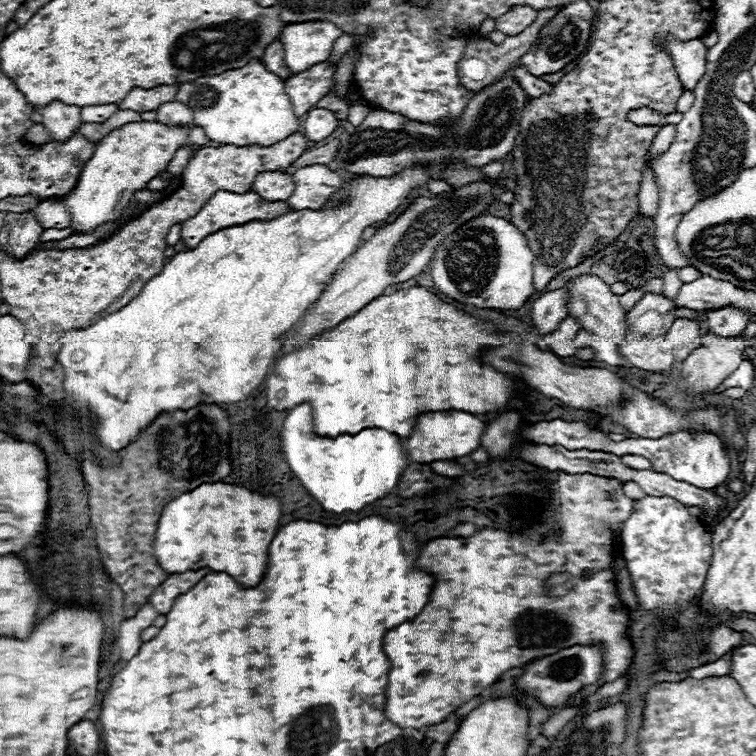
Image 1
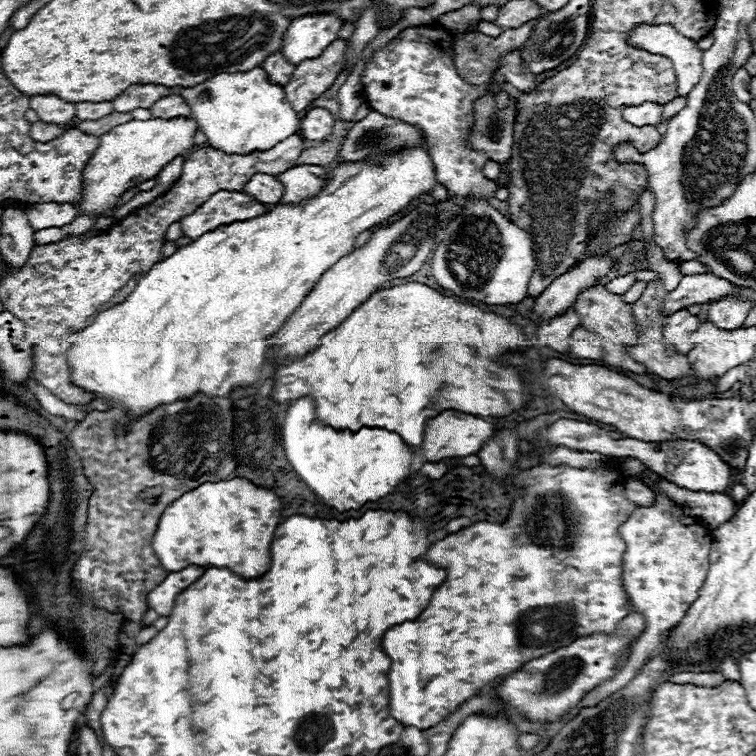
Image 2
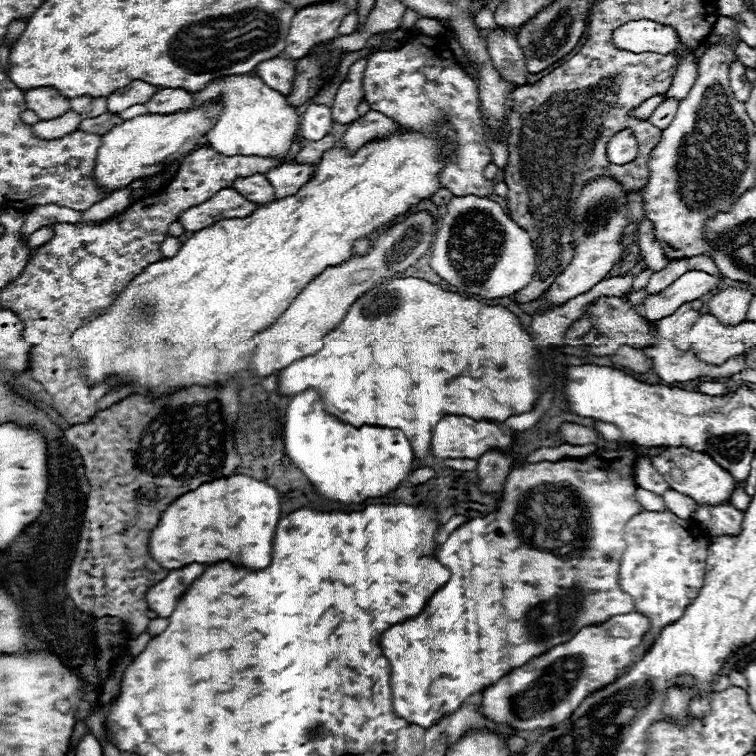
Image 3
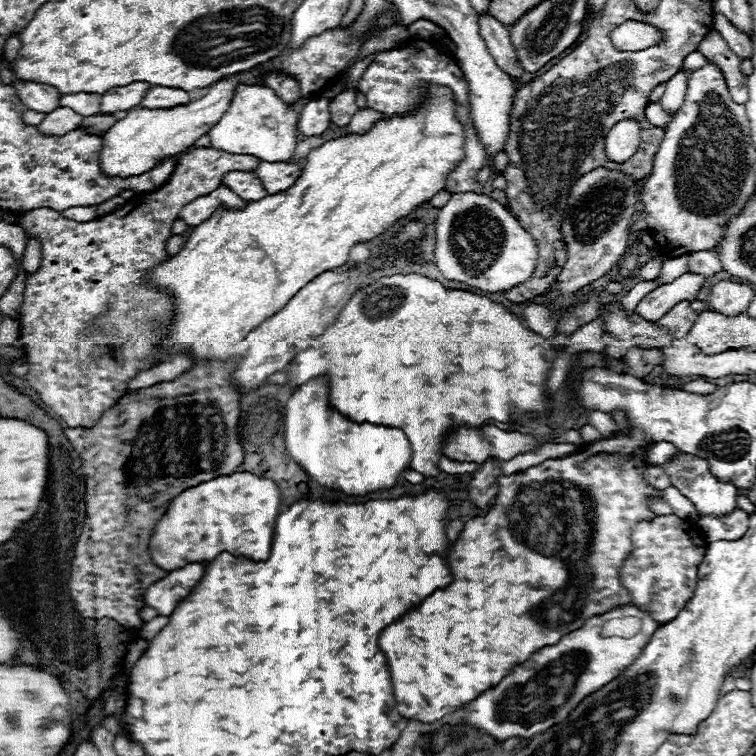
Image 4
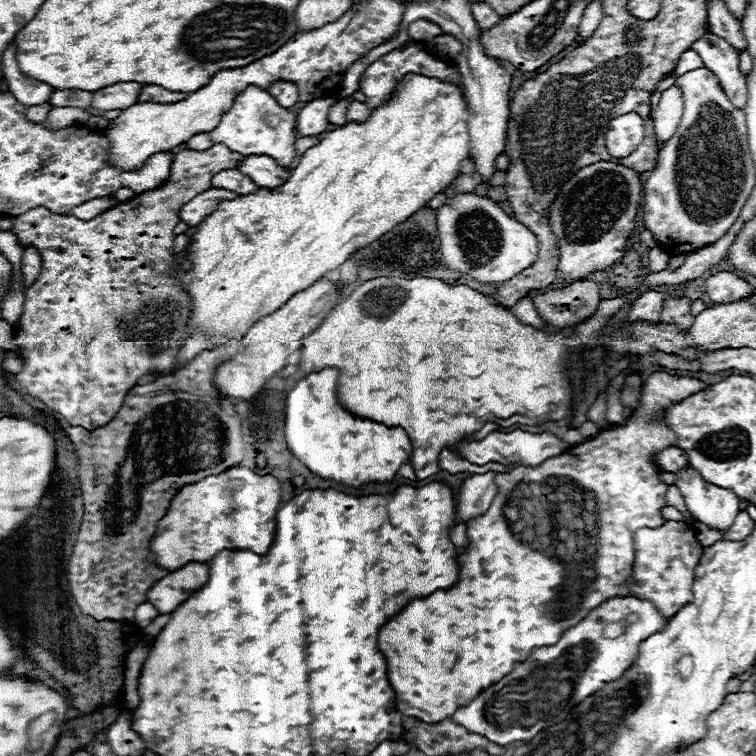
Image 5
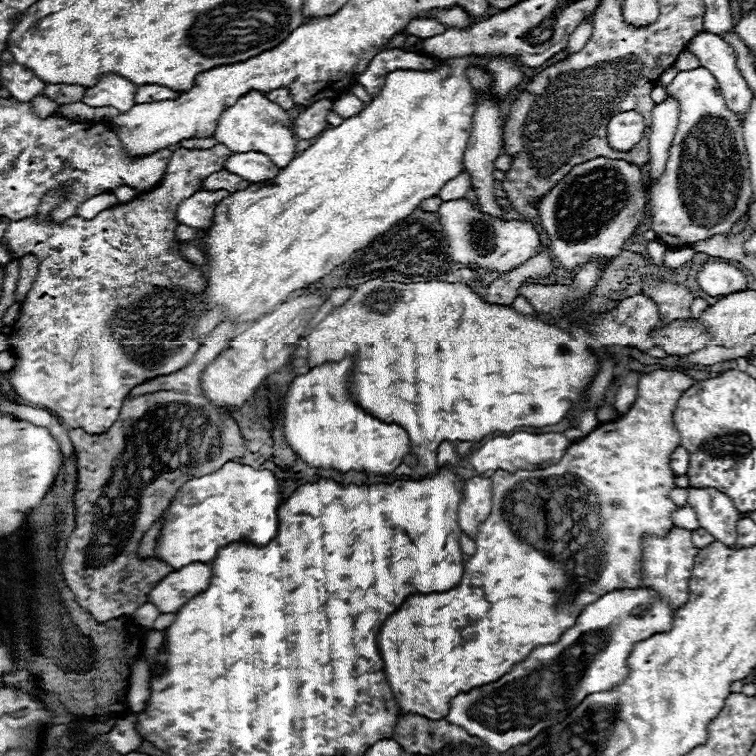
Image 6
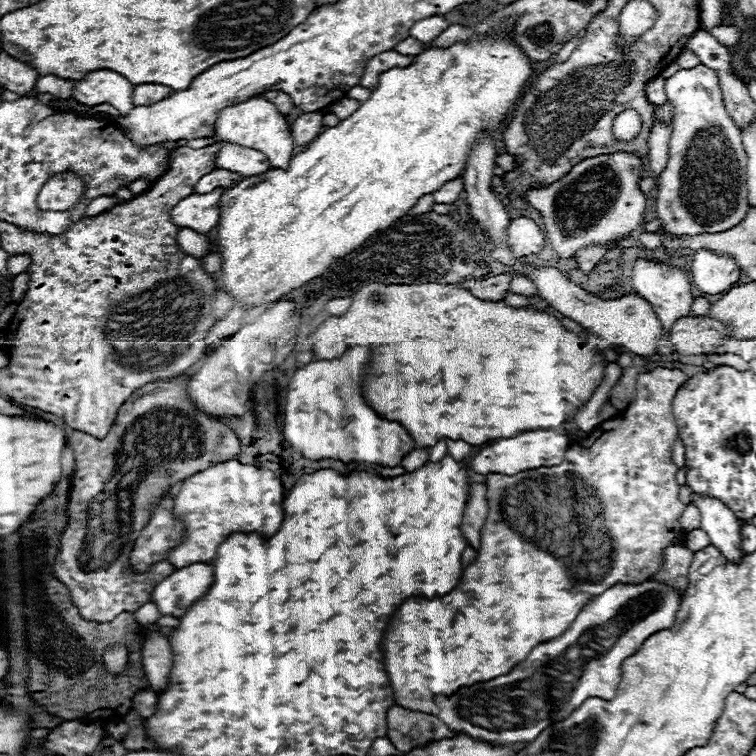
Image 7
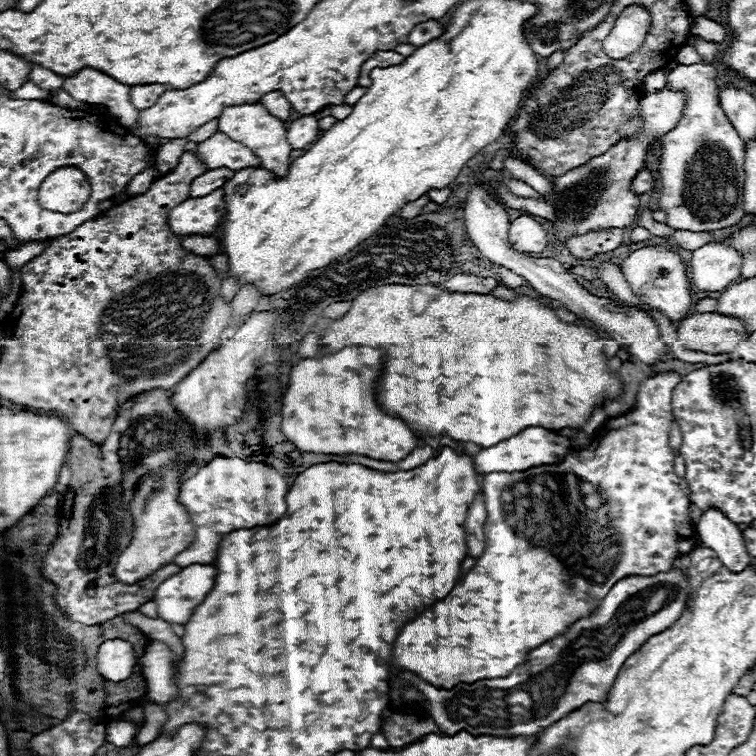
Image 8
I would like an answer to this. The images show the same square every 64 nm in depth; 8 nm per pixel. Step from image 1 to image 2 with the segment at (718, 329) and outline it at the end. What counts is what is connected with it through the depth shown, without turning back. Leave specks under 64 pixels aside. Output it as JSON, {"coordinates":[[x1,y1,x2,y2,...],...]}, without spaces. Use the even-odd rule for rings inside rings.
{"coordinates":[[724,298,710,304,708,320,720,330,738,330,744,326,750,308,752,302,746,298]]}

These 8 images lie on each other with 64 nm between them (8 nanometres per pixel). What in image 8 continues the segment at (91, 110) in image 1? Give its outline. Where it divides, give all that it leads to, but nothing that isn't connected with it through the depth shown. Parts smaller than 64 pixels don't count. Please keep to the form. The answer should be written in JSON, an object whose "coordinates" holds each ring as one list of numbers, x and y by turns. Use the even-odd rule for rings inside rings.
{"coordinates":[[32,64,30,80,32,80,36,86,40,86,40,88,44,88,44,90,48,90,48,92,50,92,50,90,60,90,60,88,62,88,62,82,64,82,62,76,54,74,54,72,50,72,50,70,42,70,40,66,34,66,34,64]]}

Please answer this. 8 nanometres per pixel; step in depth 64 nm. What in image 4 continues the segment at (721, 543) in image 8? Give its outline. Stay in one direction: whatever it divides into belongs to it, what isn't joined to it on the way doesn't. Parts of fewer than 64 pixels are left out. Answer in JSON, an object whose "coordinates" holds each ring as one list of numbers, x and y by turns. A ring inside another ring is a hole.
{"coordinates":[[680,452,676,458,672,458,670,462,660,466,668,478,670,484,674,488,680,490,682,496,686,496,696,510,702,514,728,514,730,510,736,510,736,496,738,496,738,488,732,482,720,482,712,472,710,472,710,464,704,458,696,458,690,456,686,452]]}

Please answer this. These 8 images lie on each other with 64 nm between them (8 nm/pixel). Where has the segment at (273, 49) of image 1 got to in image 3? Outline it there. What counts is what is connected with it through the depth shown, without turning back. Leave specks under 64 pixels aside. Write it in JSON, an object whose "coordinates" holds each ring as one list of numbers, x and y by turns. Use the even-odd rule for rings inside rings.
{"coordinates":[[276,56,276,58,270,58,266,62,260,62,256,66,256,72,260,74,260,78,270,88,274,88,274,90,282,92,284,96,288,96,290,90,292,90,292,84,294,84,294,74,296,74,294,64,296,62,290,62,286,58]]}

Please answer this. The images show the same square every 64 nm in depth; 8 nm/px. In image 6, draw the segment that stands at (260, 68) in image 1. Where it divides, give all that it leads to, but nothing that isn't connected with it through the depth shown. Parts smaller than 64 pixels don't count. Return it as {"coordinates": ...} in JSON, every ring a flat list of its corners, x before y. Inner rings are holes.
{"coordinates":[[250,90,248,94,240,96,232,108,226,108,222,112,218,128,214,132,214,140,220,144,226,144,232,152,262,152,270,156,270,160,278,168,286,168,296,156,296,136,294,136,292,118,284,108,270,102,266,94,258,90]]}

